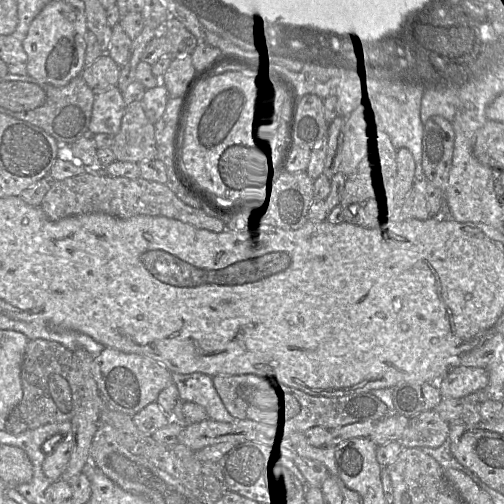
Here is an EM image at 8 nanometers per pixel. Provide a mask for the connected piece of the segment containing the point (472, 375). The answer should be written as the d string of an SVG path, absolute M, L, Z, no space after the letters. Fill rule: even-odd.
M457 366L451 368L437 383L443 397L463 398L488 385L488 372L484 368Z

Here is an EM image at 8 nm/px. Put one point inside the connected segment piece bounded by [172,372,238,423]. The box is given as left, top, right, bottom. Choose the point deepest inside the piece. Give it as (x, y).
(198, 388)

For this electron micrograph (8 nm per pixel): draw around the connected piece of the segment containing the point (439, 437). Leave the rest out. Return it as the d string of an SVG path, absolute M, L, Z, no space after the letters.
M436 410L410 418L400 444L403 448L438 448L449 438L451 424L444 421Z

